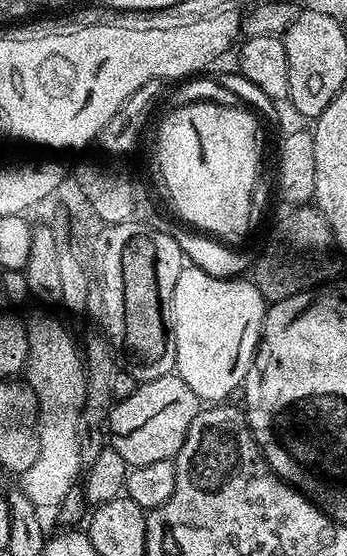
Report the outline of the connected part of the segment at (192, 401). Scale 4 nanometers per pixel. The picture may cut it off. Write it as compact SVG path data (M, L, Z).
M178 373L140 382L129 397L118 400L111 408L107 418L109 445L125 457L128 468L174 460L200 409L201 401Z

